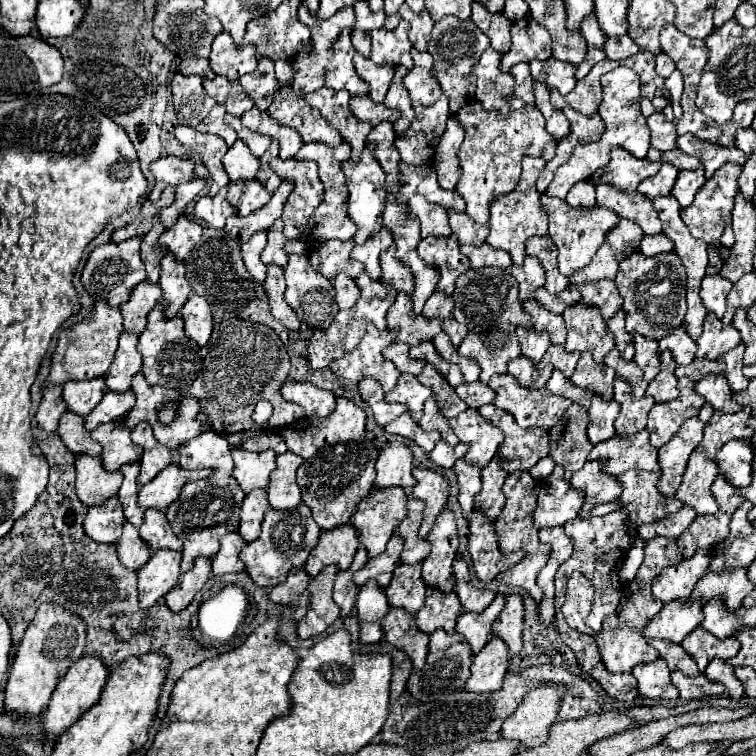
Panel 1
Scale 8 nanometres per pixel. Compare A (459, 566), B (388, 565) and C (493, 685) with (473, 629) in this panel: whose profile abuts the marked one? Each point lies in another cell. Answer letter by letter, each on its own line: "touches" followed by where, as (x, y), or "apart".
A: touches (479, 612)
B: apart
C: touches (483, 647)

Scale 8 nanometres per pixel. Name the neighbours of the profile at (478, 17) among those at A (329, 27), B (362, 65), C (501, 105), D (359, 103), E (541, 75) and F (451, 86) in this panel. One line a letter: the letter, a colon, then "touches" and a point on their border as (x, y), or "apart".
A: apart
B: apart
C: touches (495, 49)
D: apart
E: apart
F: touches (481, 30)

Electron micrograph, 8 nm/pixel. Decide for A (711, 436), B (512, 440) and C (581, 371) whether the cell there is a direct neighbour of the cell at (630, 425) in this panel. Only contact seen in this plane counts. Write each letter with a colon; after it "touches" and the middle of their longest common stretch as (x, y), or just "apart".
A: apart
B: apart
C: touches (613, 388)

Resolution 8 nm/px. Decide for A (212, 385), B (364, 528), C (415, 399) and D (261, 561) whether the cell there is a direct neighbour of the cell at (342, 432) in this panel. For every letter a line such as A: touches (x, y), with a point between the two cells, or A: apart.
A: touches (269, 417)
B: touches (357, 503)
C: apart
D: touches (311, 515)

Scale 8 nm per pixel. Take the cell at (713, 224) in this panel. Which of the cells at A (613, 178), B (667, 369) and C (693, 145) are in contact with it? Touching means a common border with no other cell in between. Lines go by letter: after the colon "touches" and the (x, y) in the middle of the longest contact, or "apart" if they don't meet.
A: apart
B: apart
C: touches (723, 165)

